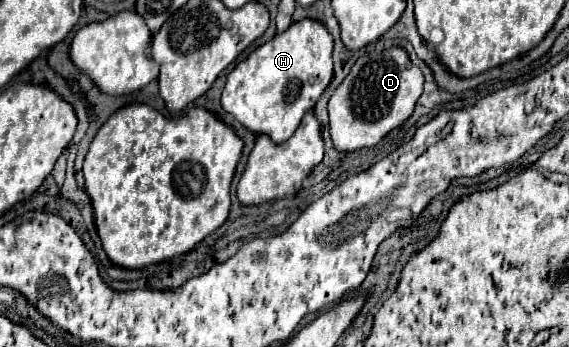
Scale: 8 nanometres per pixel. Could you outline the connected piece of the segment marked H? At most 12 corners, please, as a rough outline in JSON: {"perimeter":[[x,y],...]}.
{"perimeter":[[292,23],[226,77],[222,107],[282,143],[332,81],[332,35]]}

